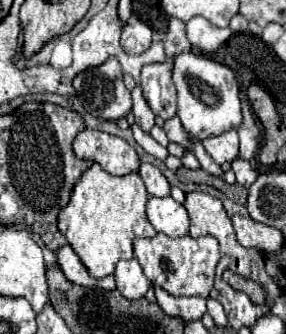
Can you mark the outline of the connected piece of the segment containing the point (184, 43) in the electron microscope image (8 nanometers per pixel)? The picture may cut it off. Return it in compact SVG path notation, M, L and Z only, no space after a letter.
M174 17L169 19L166 39L164 39L164 49L166 49L168 59L174 59L182 51L190 51L185 27L185 23L182 23L180 19Z

